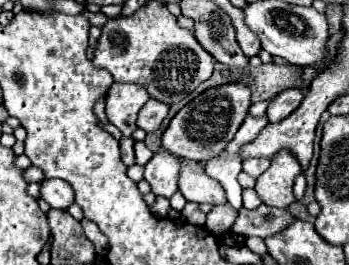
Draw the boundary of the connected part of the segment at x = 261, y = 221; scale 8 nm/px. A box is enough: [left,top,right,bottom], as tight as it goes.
[232,204,296,238]

